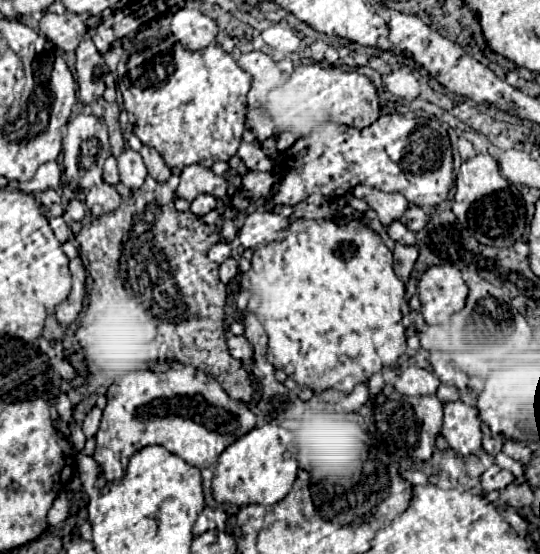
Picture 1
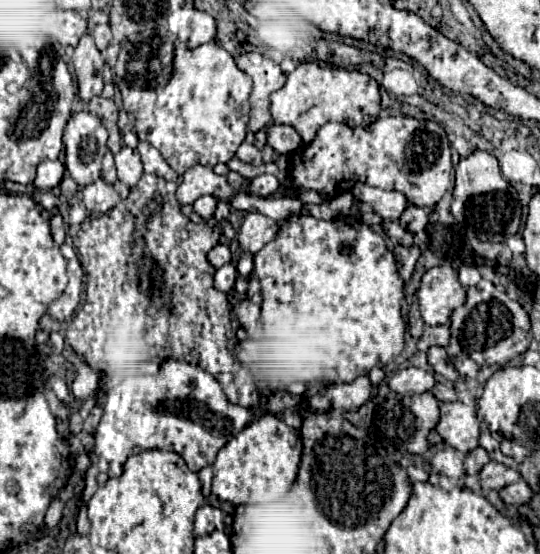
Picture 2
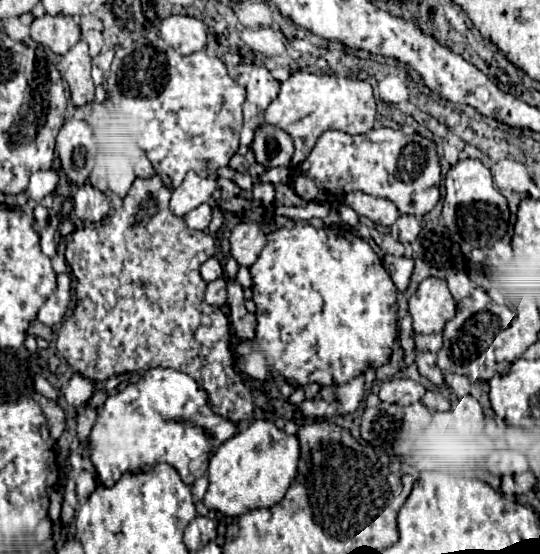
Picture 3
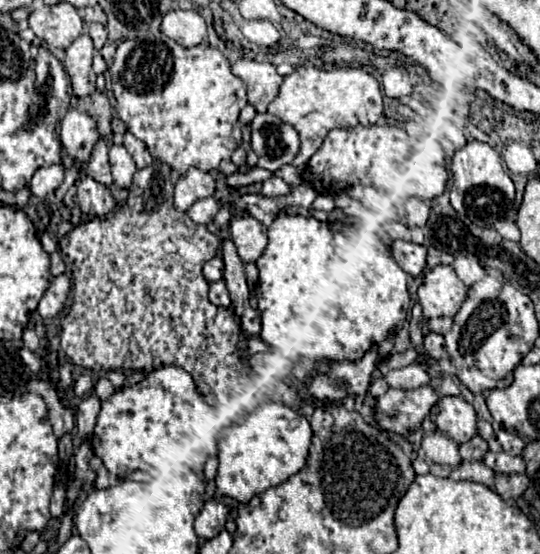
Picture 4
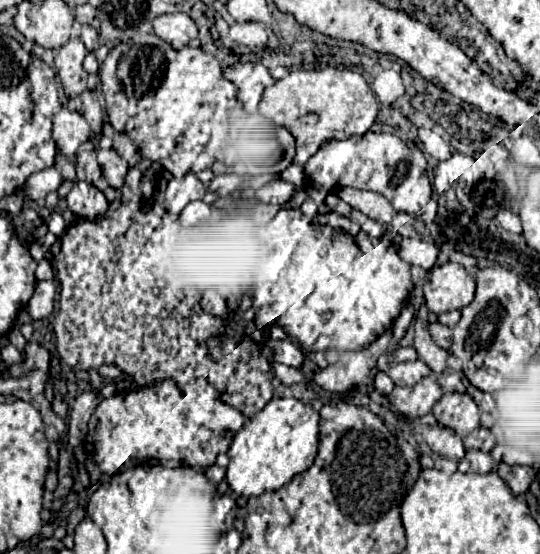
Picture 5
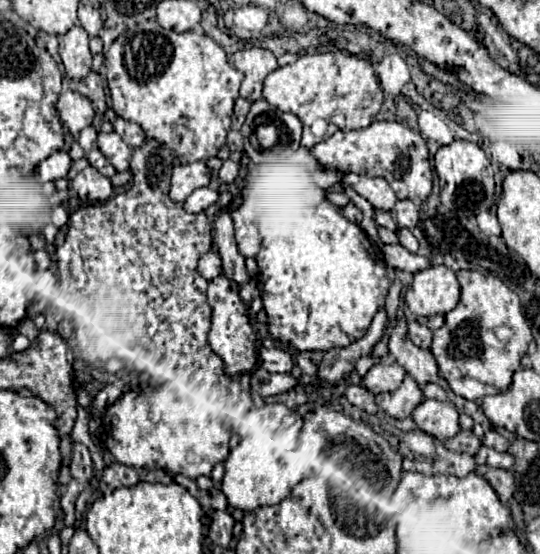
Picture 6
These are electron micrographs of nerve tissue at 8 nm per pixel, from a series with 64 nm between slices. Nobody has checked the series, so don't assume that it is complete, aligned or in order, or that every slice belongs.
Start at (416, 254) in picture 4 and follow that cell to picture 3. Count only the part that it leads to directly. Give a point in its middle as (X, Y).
(400, 268)

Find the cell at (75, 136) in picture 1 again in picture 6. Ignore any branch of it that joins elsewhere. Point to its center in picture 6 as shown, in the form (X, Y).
(76, 114)

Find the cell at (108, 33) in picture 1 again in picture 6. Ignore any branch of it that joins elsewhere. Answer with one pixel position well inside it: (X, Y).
(90, 18)

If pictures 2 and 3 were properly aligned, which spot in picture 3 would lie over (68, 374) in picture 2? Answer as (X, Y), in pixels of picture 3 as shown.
(61, 384)

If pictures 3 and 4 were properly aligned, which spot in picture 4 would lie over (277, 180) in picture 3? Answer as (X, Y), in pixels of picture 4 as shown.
(281, 175)

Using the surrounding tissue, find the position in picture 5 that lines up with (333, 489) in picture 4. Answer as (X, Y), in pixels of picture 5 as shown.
(341, 485)

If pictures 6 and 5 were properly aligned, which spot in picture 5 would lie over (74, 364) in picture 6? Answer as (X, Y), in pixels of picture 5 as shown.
(57, 369)

